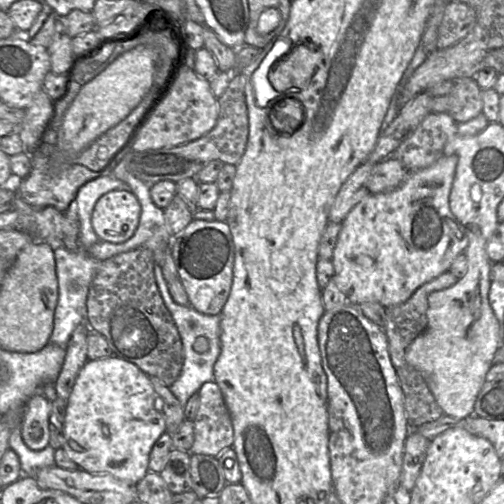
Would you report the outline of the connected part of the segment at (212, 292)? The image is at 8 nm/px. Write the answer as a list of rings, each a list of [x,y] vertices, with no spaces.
[[[193,219],[171,241],[174,263],[190,306],[207,315],[218,315],[227,302],[233,282],[235,246],[226,221]]]

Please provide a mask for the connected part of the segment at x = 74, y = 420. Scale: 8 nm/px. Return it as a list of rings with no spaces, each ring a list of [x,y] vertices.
[[[117,356],[88,360],[80,370],[68,399],[62,449],[81,470],[91,474],[110,474],[118,480],[137,485],[149,472],[151,450],[166,432],[158,395],[149,379],[135,364]]]

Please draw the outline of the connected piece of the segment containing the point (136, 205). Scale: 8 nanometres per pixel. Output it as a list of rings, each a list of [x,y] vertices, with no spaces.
[[[112,190],[95,204],[92,226],[99,239],[111,243],[123,243],[138,228],[141,205],[131,190]]]

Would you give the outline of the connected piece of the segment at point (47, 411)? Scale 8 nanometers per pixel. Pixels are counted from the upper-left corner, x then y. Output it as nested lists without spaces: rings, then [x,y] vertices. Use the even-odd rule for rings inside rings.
[[[42,393],[34,394],[26,402],[21,420],[21,435],[31,450],[39,451],[49,445],[51,411],[52,402]]]

